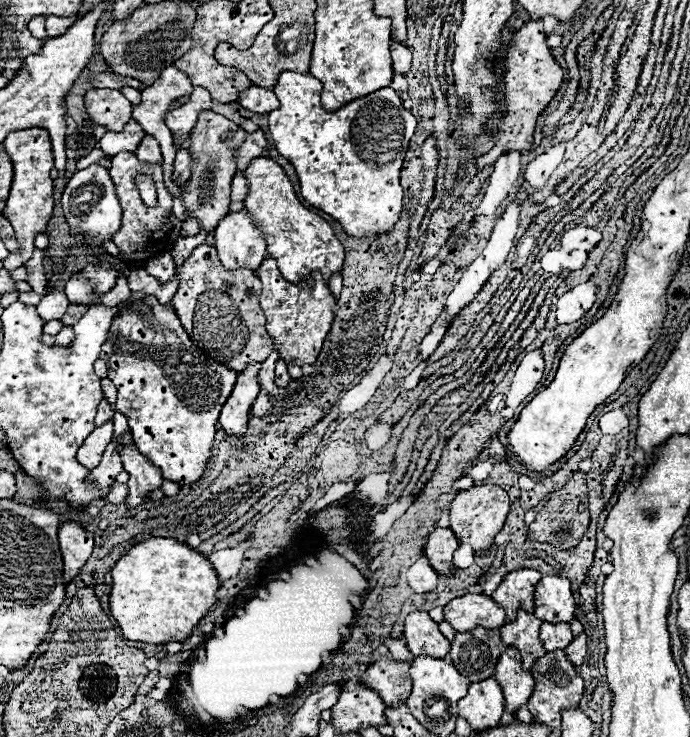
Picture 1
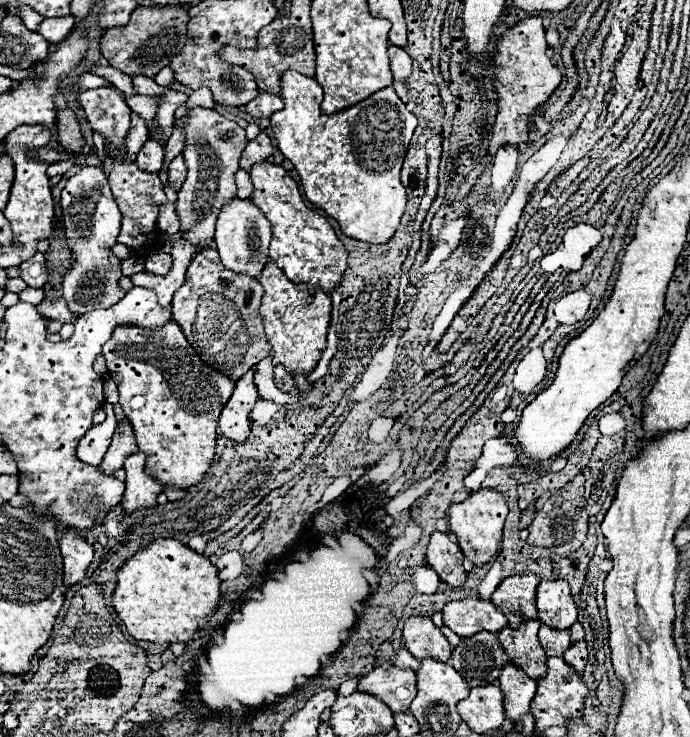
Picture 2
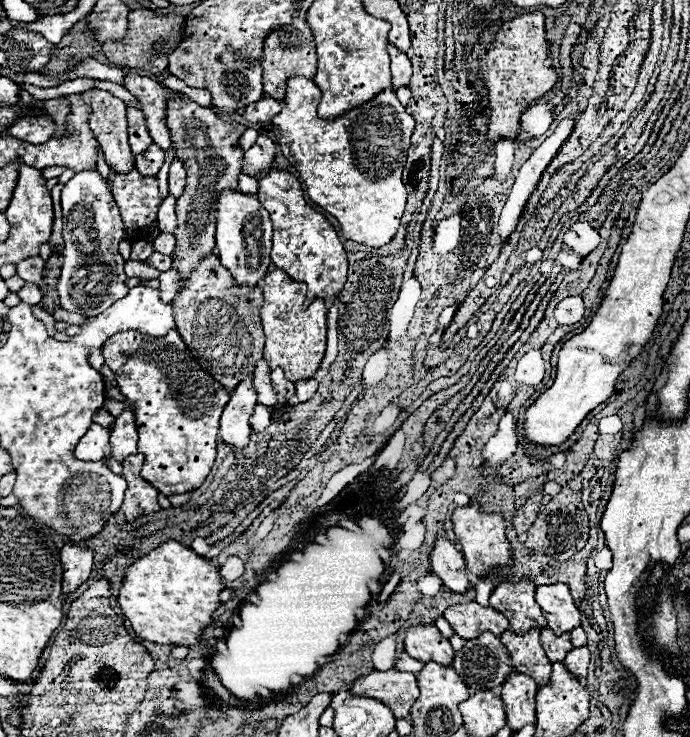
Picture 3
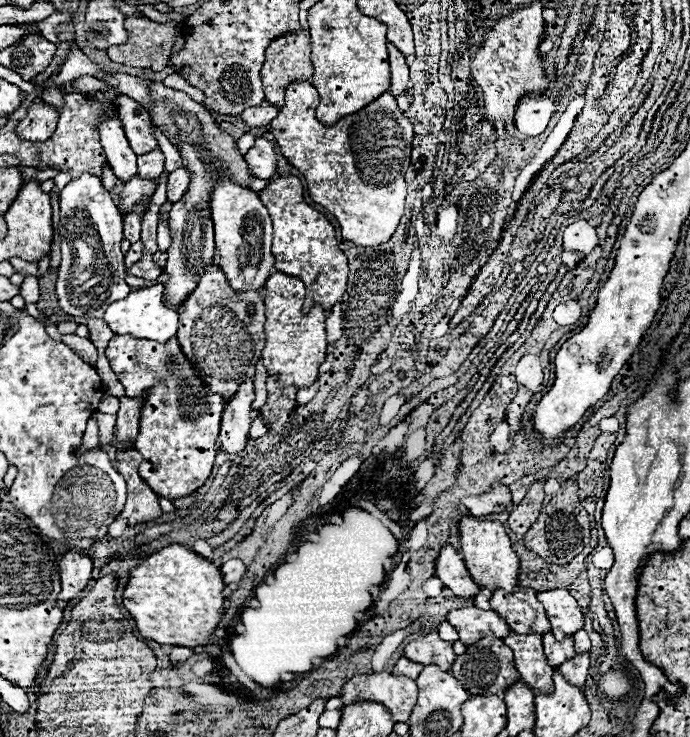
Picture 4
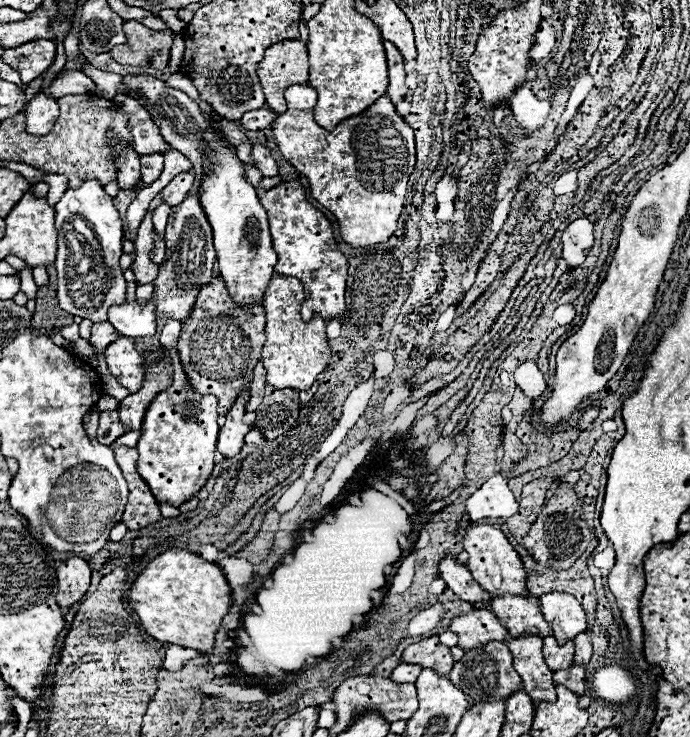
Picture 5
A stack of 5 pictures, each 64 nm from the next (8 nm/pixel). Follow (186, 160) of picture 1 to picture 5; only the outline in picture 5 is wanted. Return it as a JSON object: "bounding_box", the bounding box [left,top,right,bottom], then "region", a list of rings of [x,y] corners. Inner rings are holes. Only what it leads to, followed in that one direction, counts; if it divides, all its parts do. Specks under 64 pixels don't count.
{"bounding_box":[162,172,194,206],"region":[[[192,172],[178,174],[178,176],[162,190],[162,200],[164,200],[164,204],[168,204],[168,206],[178,206],[178,204],[182,204],[182,200],[186,200],[188,192],[192,190],[192,184],[194,184],[194,174],[192,174]]]}

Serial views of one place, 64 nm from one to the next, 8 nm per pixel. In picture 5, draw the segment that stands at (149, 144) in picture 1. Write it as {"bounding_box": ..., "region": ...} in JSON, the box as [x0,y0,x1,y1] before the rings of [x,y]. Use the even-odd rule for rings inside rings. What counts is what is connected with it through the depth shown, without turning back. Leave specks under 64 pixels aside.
{"bounding_box":[140,154,164,184],"region":[[[150,154],[150,156],[140,156],[140,160],[142,160],[142,182],[144,184],[156,182],[158,176],[162,174],[164,156],[162,154]]]}

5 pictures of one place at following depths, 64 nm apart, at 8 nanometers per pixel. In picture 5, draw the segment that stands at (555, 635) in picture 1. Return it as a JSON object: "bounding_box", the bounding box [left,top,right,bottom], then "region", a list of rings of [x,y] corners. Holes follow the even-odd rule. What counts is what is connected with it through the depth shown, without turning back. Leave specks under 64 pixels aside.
{"bounding_box":[544,636,574,672],"region":[[[554,636],[544,638],[544,660],[552,672],[570,668],[572,658],[574,658],[574,642],[566,642],[564,646],[560,646]]]}

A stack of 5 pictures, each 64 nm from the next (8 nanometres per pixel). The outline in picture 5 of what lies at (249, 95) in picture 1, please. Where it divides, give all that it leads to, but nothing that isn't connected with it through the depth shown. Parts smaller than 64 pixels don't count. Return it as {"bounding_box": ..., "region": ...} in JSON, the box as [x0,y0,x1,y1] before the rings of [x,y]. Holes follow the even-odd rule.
{"bounding_box":[242,106,276,130],"region":[[[264,106],[264,108],[260,108],[260,110],[252,110],[252,112],[246,112],[244,116],[242,116],[242,126],[246,128],[246,130],[266,130],[274,120],[276,120],[276,112],[274,110],[270,110],[268,106]]]}

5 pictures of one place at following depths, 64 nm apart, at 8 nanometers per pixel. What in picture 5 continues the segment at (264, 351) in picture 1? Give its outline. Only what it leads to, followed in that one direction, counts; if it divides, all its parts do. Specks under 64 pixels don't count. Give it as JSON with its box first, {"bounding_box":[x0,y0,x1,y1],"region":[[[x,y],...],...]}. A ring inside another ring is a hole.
{"bounding_box":[176,276,264,416],"region":[[[212,276],[212,282],[200,290],[196,304],[192,308],[190,320],[182,326],[182,334],[180,334],[176,350],[184,364],[184,372],[188,376],[190,388],[194,392],[214,394],[218,398],[218,416],[224,416],[232,408],[236,398],[242,394],[244,386],[250,384],[254,366],[260,362],[262,344],[264,344],[264,310],[262,310],[262,306],[260,304],[252,306],[248,312],[234,306],[234,302],[224,286],[224,280],[220,276]]]}

